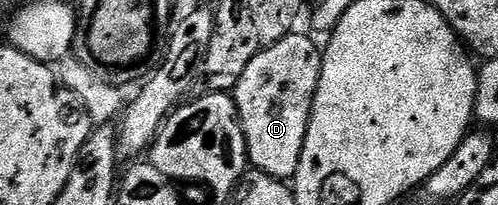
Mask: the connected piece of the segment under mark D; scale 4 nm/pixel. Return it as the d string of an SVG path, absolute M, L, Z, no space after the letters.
M299 31L282 37L273 47L263 49L245 67L245 75L233 90L239 121L247 140L247 155L265 177L290 182L301 163L301 151L305 147L305 135L311 122L311 108L321 79L323 54Z

